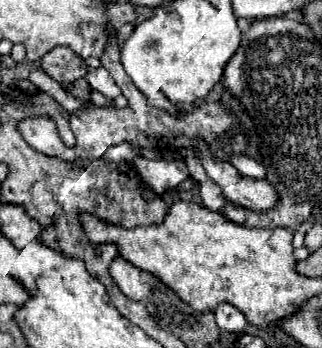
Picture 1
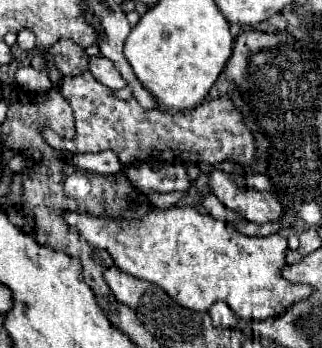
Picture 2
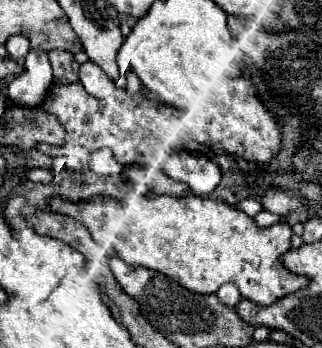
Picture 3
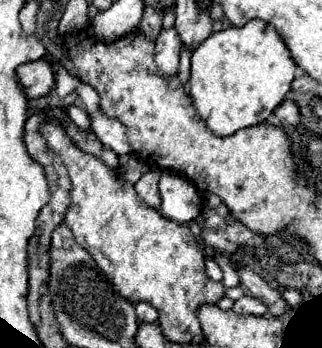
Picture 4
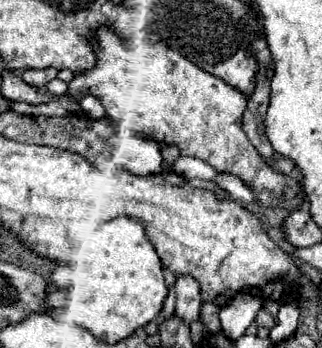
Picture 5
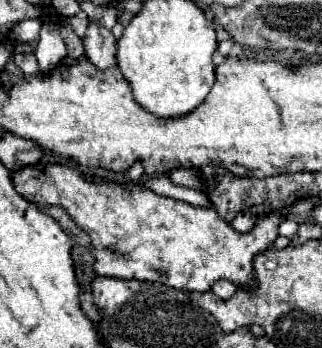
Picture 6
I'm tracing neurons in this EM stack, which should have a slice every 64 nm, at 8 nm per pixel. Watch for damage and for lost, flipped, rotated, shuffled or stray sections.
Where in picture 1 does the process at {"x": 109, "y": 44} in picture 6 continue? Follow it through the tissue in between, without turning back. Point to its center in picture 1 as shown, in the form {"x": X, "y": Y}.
{"x": 100, "y": 79}

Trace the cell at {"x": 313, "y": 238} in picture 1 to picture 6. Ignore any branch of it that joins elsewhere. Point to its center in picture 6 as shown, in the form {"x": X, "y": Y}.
{"x": 308, "y": 231}

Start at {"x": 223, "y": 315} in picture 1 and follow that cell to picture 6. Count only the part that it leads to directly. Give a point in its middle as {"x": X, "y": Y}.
{"x": 224, "y": 289}

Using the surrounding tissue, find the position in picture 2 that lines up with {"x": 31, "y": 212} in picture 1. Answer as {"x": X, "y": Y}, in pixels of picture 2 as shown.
{"x": 35, "y": 205}

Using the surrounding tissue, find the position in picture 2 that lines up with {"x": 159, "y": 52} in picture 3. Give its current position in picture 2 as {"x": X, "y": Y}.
{"x": 157, "y": 54}

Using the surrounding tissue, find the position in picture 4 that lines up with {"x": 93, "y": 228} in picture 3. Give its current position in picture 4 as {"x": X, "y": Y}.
{"x": 72, "y": 184}

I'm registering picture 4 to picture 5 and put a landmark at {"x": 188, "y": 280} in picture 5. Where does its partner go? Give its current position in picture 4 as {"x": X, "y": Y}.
{"x": 165, "y": 61}

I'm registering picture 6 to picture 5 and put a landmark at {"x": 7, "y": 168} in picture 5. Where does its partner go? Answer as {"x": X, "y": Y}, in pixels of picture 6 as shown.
{"x": 311, "y": 140}

